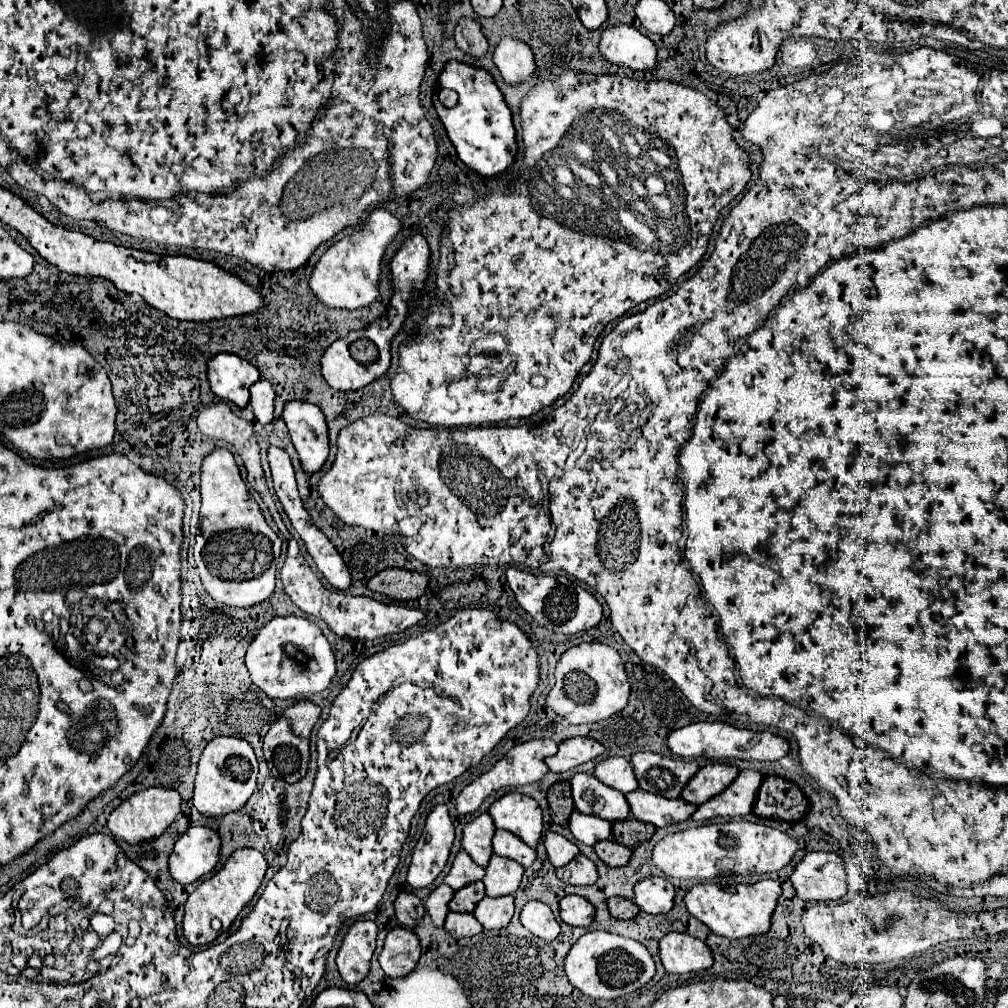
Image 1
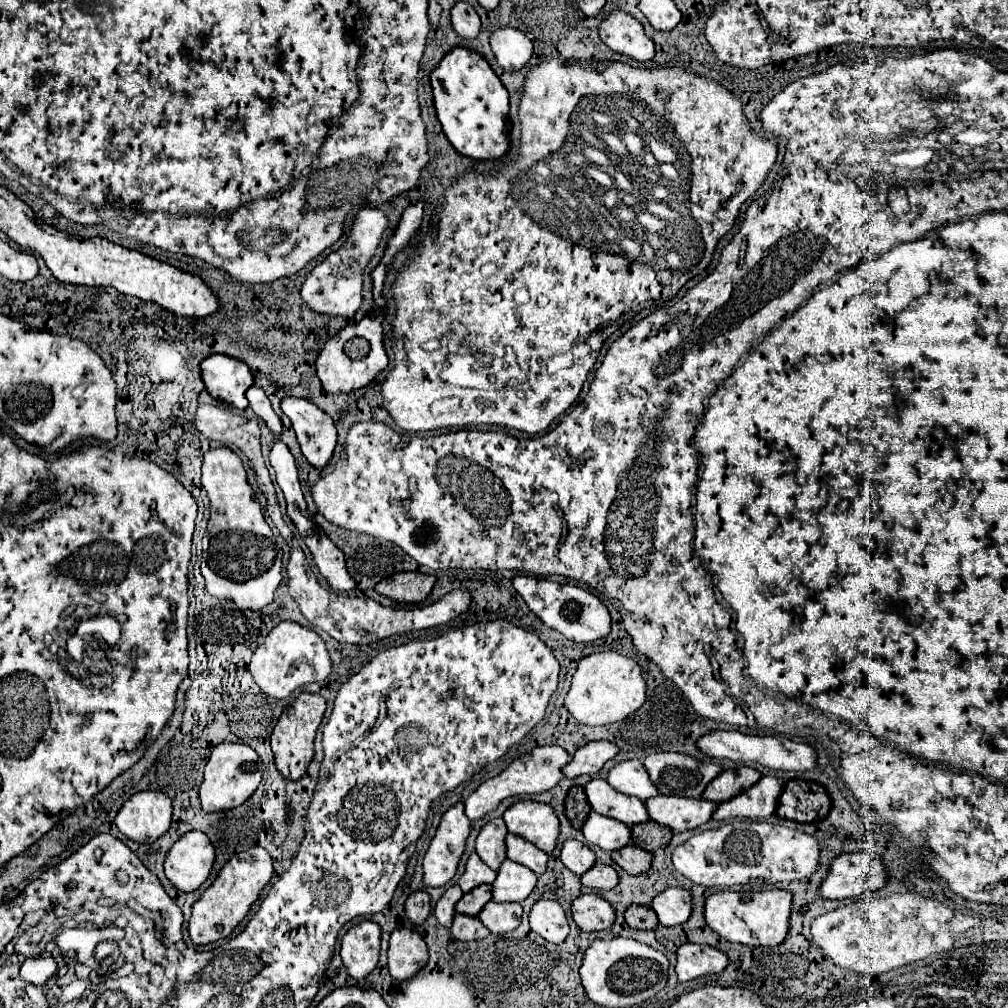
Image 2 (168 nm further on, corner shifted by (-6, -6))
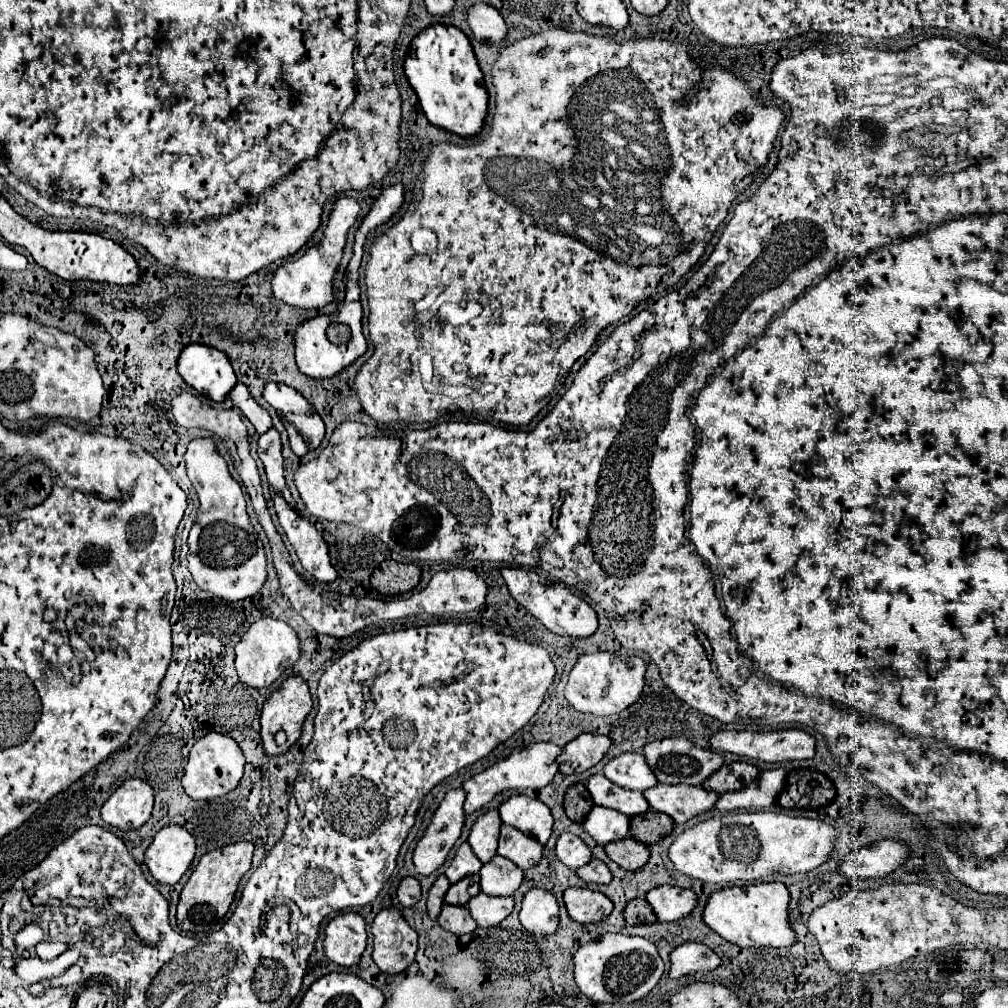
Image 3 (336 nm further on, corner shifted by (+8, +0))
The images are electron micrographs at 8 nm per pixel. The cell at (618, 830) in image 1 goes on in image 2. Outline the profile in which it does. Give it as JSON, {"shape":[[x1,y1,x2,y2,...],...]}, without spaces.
{"shape":[[642,822,632,826,632,844,648,850,648,852,656,852,658,848,668,846,672,840,672,830,668,830,666,826,660,826,658,822]]}

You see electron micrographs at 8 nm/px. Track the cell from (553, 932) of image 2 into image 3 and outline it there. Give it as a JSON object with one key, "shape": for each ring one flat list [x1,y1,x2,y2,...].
{"shape":[[534,888,524,894,520,922,528,932,552,934,558,928,558,902,550,892]]}

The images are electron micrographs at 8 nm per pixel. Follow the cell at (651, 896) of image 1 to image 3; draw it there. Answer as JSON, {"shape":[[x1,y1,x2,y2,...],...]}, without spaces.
{"shape":[[658,886,646,894,648,904,652,906,660,922,672,922,684,918,696,906,696,894,678,886]]}

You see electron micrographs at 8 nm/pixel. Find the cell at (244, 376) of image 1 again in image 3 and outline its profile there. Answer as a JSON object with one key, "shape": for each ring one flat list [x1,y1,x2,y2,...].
{"shape":[[188,344,178,358,178,372,200,394,222,402,236,386,236,374,228,356,216,348]]}

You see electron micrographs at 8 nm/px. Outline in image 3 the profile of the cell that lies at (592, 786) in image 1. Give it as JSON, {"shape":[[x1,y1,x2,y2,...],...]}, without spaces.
{"shape":[[594,774,588,778,586,788,594,800,596,806,618,810,626,816,644,814,648,810,648,804,638,790,626,790,616,784,612,784,604,774]]}

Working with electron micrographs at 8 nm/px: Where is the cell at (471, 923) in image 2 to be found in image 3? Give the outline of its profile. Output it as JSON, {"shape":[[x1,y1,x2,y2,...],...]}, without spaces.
{"shape":[[444,904,438,916,438,924,452,934,470,934,478,926,470,916,468,906,450,906,450,904]]}

